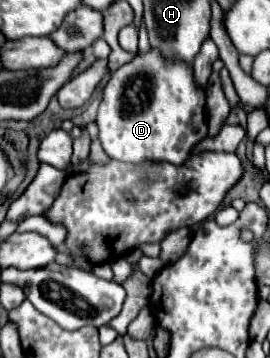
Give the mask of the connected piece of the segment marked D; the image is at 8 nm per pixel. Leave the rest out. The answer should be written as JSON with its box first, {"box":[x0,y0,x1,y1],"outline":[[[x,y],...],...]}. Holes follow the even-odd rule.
{"box":[97,50,207,166],"outline":[[[149,50],[145,56],[135,56],[129,64],[121,66],[103,90],[103,100],[97,114],[99,126],[99,140],[105,152],[119,162],[141,164],[143,160],[161,160],[181,166],[187,158],[191,148],[207,136],[207,122],[205,122],[205,92],[193,84],[193,68],[183,66],[181,62],[165,62],[157,50]],[[133,84],[147,84],[143,94],[129,96],[127,90]]]}

